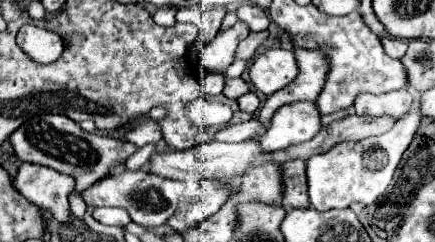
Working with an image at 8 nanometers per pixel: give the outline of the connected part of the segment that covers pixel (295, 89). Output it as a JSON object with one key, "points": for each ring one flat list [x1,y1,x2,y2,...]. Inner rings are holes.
{"points":[[295,49,295,59,299,65,299,75,295,77,293,83,289,83,281,91,267,97,267,101,261,107,259,117,257,117,259,123,269,125,273,113,279,107,283,107,287,103,295,103,295,101,315,101,317,95,321,93,325,77,327,77,327,69,329,69,323,53]]}

